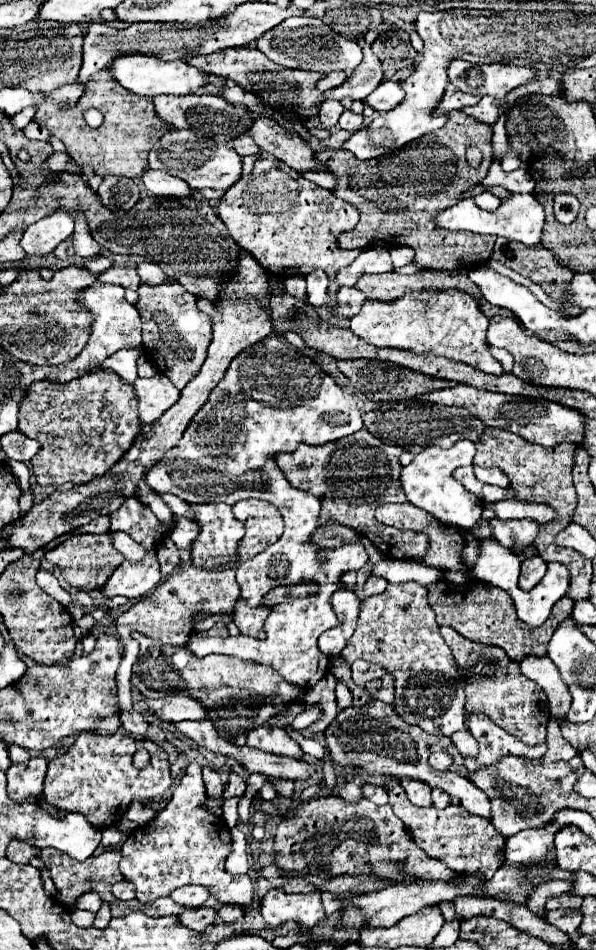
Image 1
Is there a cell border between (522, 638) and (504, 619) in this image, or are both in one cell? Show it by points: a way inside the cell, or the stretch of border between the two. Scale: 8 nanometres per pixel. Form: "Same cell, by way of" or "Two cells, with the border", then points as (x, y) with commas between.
Same cell, by way of (515, 629)

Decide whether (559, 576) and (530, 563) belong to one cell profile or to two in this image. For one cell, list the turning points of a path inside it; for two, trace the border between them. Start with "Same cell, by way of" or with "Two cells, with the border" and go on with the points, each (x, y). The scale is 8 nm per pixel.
Two cells, with the border (521, 589), (526, 592), (533, 589), (545, 576), (548, 564)

